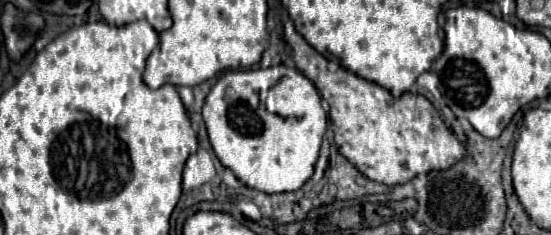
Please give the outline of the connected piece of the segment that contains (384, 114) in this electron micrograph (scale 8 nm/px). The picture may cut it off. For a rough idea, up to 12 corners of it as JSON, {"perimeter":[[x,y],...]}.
{"perimeter":[[284,22],[340,154],[370,180],[404,184],[466,148],[424,96],[328,60]]}

